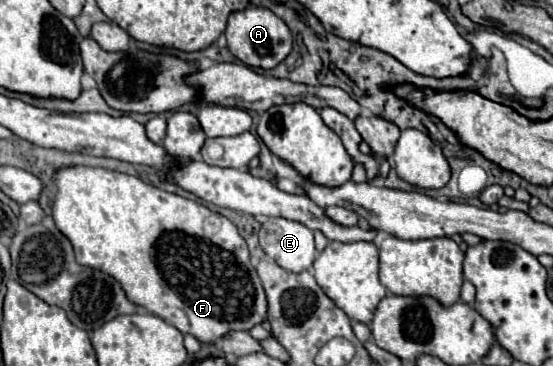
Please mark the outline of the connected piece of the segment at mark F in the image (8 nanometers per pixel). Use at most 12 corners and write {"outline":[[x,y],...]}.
{"outline":[[101,169],[55,173],[77,263],[199,343],[267,321],[223,215]]}

